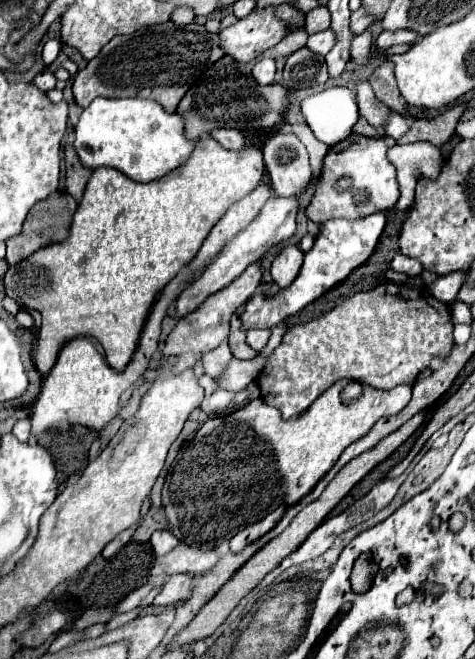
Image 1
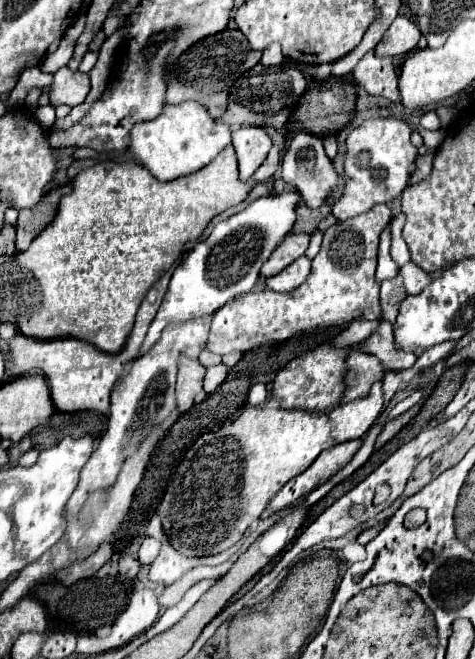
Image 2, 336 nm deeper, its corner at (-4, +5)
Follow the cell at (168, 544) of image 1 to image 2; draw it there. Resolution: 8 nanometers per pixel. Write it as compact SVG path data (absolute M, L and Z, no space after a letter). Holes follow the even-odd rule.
M144 538L142 548L140 548L140 556L138 556L140 564L152 564L154 558L158 556L158 552L160 552L160 544L162 542L156 540L156 538Z

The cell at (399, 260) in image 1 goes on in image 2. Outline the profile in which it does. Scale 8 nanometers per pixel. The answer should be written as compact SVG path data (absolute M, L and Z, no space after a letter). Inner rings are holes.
M408 262L400 268L402 278L404 278L404 288L408 294L418 294L424 290L424 286L430 284L430 274L424 272L422 268L418 268L416 264Z

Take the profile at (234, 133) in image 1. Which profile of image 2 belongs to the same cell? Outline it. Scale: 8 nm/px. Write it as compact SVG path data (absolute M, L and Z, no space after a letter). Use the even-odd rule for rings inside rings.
M242 126L232 132L232 146L236 148L240 164L240 180L248 180L266 160L268 150L272 148L272 140L264 128Z

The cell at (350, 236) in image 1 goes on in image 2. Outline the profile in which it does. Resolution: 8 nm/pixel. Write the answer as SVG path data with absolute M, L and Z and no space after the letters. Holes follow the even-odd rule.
M376 204L372 210L358 214L350 220L336 222L328 230L324 230L324 240L318 256L312 260L312 272L304 280L302 286L294 288L294 292L272 292L272 290L260 290L260 292L248 292L242 294L230 302L226 302L220 310L214 312L214 324L210 328L210 336L206 342L206 348L216 354L228 354L228 352L246 352L252 348L258 348L262 344L276 344L292 338L300 332L310 332L314 328L326 328L326 326L342 326L356 318L374 320L380 318L380 304L378 304L378 292L380 286L374 280L376 272L376 256L378 256L378 238L382 230L390 224L392 212L386 204Z

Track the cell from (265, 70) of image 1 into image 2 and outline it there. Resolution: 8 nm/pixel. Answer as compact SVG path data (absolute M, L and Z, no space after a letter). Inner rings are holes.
M270 44L270 46L264 50L260 64L264 64L264 66L276 66L276 64L280 64L282 60L284 60L284 54L282 54L280 46L278 46L278 44Z

